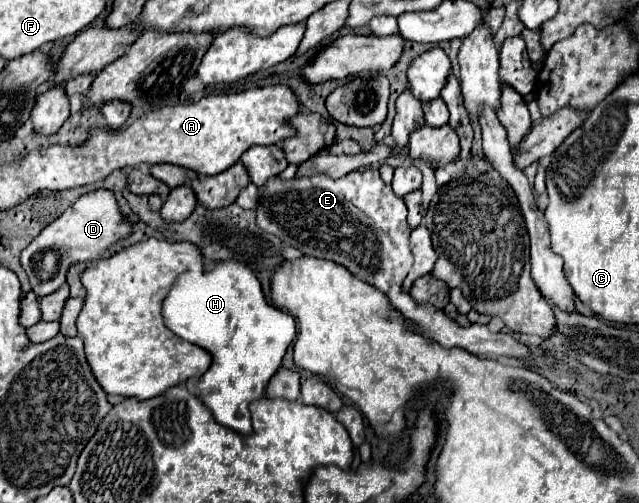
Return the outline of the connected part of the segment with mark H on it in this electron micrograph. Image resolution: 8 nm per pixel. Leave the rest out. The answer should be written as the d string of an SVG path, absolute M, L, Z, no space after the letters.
M237 262L215 264L213 270L203 274L181 274L165 298L163 310L167 328L203 346L213 358L203 376L187 382L189 392L211 410L221 426L243 436L253 434L249 404L265 396L271 376L275 376L295 338L295 320L269 304L251 268Z

